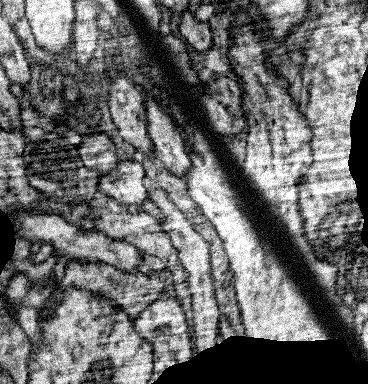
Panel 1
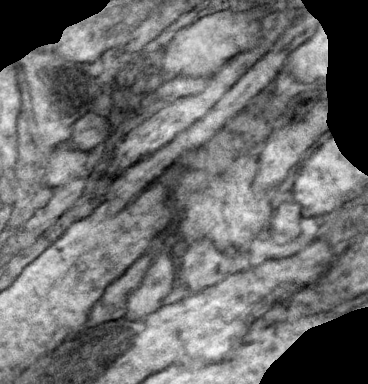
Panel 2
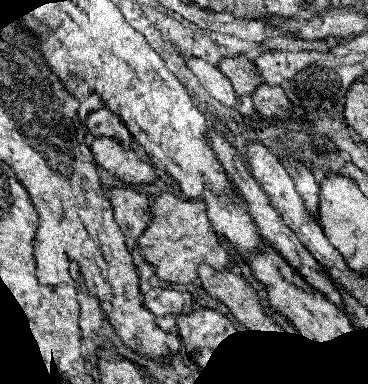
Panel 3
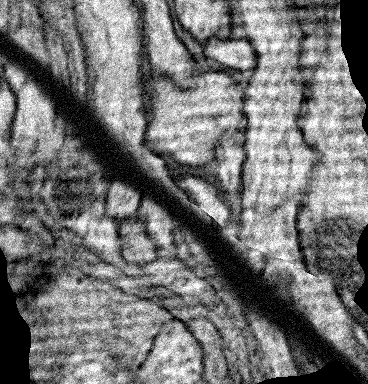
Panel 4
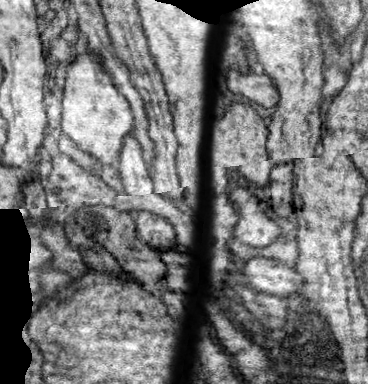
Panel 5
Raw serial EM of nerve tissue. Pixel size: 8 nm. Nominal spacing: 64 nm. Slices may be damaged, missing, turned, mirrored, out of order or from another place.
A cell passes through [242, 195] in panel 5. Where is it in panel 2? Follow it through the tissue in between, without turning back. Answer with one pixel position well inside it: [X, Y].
[157, 282]

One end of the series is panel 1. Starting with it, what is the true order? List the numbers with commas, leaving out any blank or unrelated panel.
1, 2, 3, 4, 5

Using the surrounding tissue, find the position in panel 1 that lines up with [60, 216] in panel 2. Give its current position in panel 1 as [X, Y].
[178, 207]

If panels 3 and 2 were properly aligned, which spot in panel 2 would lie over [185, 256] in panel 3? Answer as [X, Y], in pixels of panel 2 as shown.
[243, 211]

